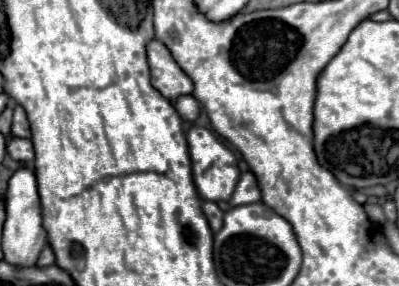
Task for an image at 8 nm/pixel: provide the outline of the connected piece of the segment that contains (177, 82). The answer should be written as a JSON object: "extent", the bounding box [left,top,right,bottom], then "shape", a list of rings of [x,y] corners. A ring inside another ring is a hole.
{"extent":[147,40,193,102],"shape":[[[159,40],[147,44],[147,60],[151,66],[151,84],[163,98],[175,102],[179,96],[193,94],[191,78],[177,66],[171,52]]]}

